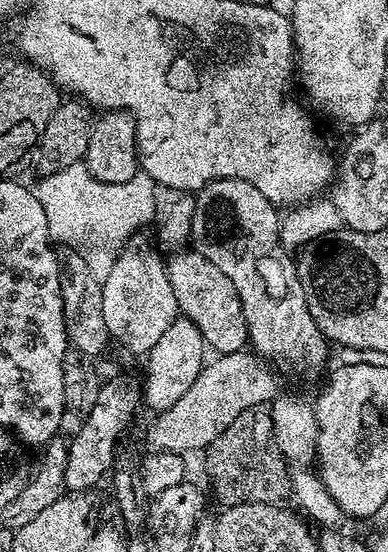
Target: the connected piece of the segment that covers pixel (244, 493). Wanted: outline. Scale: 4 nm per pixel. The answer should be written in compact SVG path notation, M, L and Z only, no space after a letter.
M269 408L248 409L237 415L231 425L228 425L219 437L205 448L204 456L206 456L206 473L214 480L214 489L218 492L219 499L223 501L221 503L223 506L243 505L253 501L272 505L285 502L285 497L291 496L292 473L290 469L285 469L287 466L277 450Z

